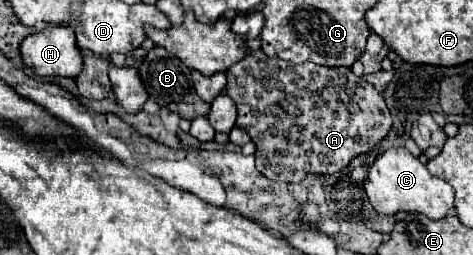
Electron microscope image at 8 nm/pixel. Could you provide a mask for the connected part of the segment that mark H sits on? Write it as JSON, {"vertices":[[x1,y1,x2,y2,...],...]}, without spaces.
{"vertices":[[54,27,44,33,34,33,24,39,20,45,22,61,26,67,36,71,38,75,60,75,60,77,76,77,82,67,82,53,76,47,76,35,72,35,70,27]]}

